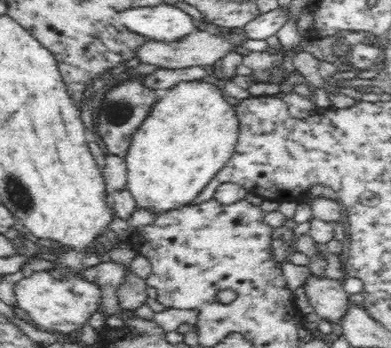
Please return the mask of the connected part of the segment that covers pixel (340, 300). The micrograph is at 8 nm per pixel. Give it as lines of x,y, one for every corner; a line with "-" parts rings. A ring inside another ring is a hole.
311,275
306,280
304,289
309,303
320,319
326,319
330,323
341,322
349,307
347,298
350,294
340,281

